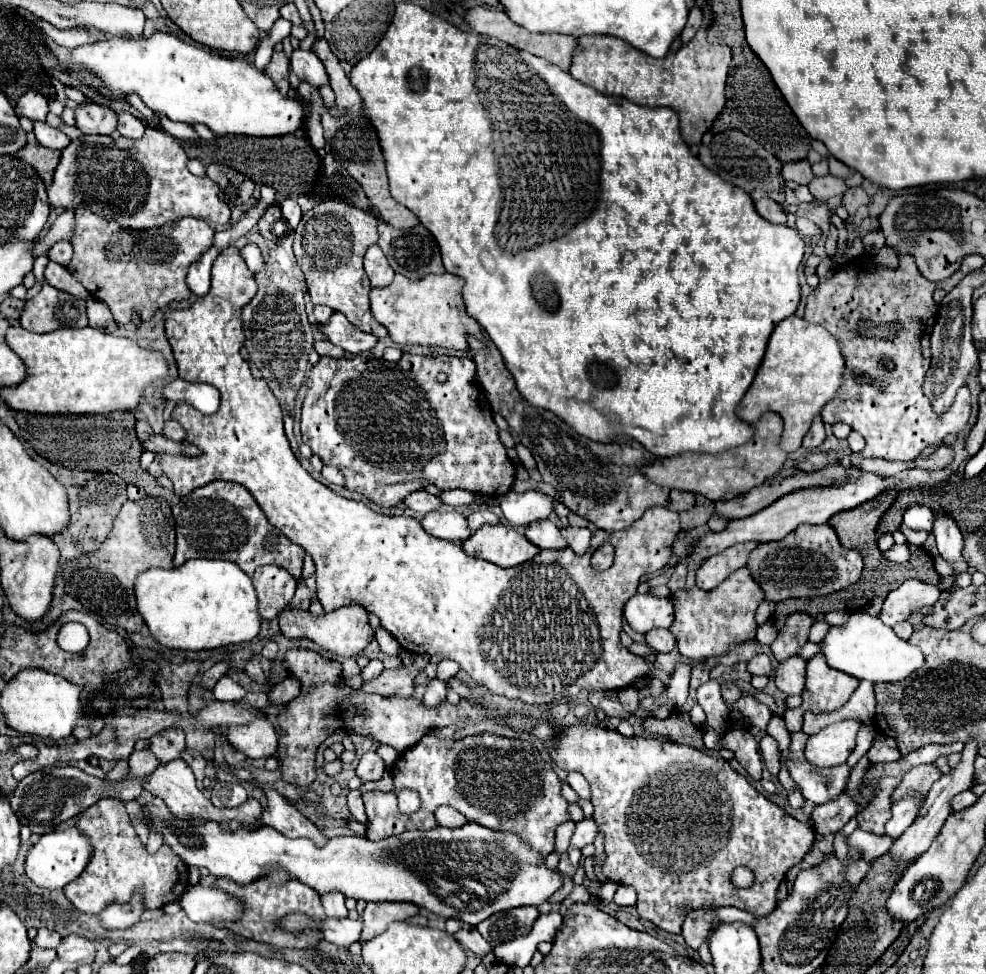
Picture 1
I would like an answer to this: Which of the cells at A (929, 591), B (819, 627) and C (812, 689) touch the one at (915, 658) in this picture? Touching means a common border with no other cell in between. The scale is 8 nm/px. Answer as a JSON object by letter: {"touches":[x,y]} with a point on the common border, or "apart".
{"A":{"touches":[884,622]},"B":{"touches":[825,635]},"C":{"touches":[839,669]}}

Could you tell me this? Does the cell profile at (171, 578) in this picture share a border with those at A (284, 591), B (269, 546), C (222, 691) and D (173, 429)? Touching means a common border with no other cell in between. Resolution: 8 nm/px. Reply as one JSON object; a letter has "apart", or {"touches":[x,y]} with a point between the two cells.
{"A":{"touches":[257,597]},"B":{"touches":[216,558]},"C":"apart","D":"apart"}

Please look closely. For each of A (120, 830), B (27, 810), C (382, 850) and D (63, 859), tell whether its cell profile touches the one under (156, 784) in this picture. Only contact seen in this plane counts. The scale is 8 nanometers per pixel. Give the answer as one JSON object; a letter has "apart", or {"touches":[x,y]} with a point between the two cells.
{"A":"apart","B":{"touches":[148,775]},"C":{"touches":[179,817]},"D":"apart"}

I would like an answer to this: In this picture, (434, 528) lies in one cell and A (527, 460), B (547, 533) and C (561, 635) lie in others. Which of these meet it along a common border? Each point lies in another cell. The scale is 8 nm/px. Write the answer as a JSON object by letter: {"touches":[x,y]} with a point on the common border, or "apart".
{"A":"apart","B":"apart","C":{"touches":[434,536]}}

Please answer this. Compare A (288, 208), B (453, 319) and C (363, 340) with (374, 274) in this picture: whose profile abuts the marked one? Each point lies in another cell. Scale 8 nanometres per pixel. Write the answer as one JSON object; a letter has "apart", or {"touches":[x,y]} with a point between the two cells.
{"A":"apart","B":{"touches":[385,285]},"C":"apart"}

